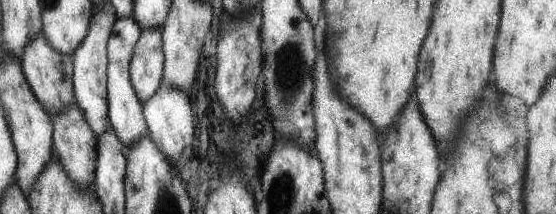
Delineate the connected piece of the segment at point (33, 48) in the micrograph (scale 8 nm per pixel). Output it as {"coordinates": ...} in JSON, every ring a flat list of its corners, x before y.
{"coordinates":[[40,32,26,45,26,51,24,51,21,62,24,77,30,85,30,89,50,116,58,115,60,111,66,111,70,105,75,104,72,81,73,56,64,55,60,51,56,51,54,47,50,47,50,41]]}

